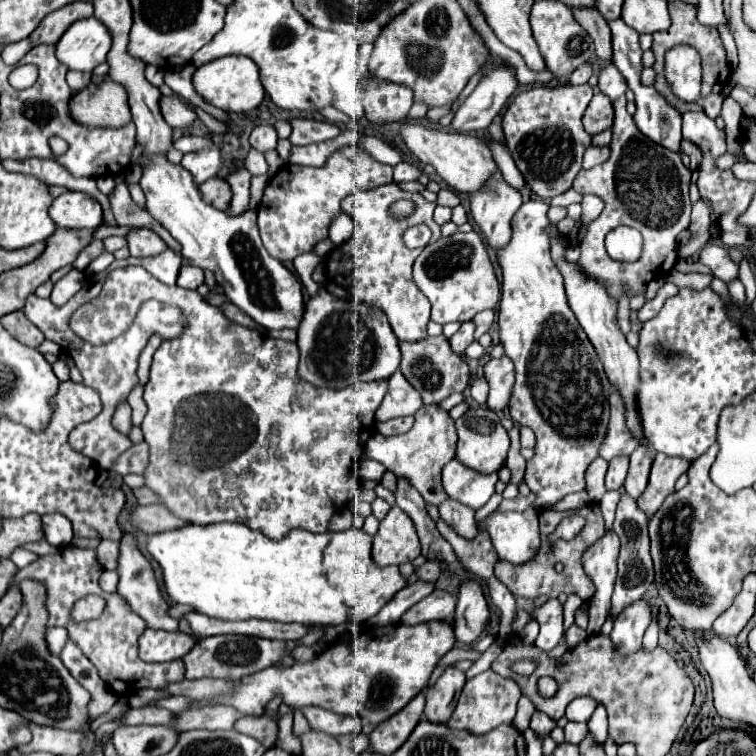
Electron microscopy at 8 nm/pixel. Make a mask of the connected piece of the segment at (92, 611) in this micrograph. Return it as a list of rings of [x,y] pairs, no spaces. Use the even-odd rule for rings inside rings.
[[[89,595],[89,597],[81,599],[81,601],[77,601],[77,605],[73,607],[73,617],[81,619],[81,621],[87,621],[89,617],[97,617],[97,613],[101,613],[101,609],[103,609],[101,597]]]

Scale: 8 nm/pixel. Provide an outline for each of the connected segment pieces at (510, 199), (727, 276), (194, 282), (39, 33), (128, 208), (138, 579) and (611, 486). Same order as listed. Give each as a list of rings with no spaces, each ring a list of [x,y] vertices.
[[[501,173],[493,177],[481,193],[471,197],[471,215],[485,235],[487,243],[499,251],[511,239],[511,217],[521,207],[521,193],[509,187]]]
[[[705,245],[699,253],[699,261],[711,269],[713,277],[717,277],[725,283],[731,283],[731,281],[739,279],[739,265],[731,261],[729,251],[725,247]]]
[[[183,265],[181,271],[179,271],[177,285],[185,287],[185,289],[197,289],[199,285],[203,285],[203,273],[201,273],[201,269],[197,269],[193,265]]]
[[[77,1],[77,3],[65,5],[65,7],[57,9],[57,11],[49,13],[29,39],[35,45],[57,43],[73,21],[85,19],[85,17],[91,17],[91,15],[93,15],[93,5],[89,1]]]
[[[117,183],[115,191],[109,195],[111,199],[111,209],[113,209],[113,215],[117,219],[119,225],[123,227],[145,227],[145,229],[151,229],[153,233],[157,233],[167,245],[171,245],[175,251],[177,251],[177,243],[173,241],[173,237],[169,237],[167,229],[155,221],[151,217],[151,213],[145,209],[145,207],[139,207],[131,195],[129,195],[129,189],[125,183]]]
[[[125,535],[121,539],[121,555],[119,555],[119,587],[117,593],[121,595],[121,599],[139,615],[145,619],[147,627],[155,627],[155,629],[163,629],[163,631],[179,631],[179,621],[167,617],[167,603],[161,597],[161,591],[157,587],[153,569],[149,565],[149,561],[141,555],[141,551],[135,545],[135,539],[131,535]]]
[[[617,457],[609,463],[607,471],[607,491],[621,491],[629,469],[629,457]]]

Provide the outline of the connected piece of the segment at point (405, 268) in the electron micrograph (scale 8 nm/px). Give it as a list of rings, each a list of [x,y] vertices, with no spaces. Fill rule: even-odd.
[[[389,183],[373,191],[351,193],[349,197],[345,197],[341,207],[355,219],[357,231],[351,237],[351,241],[331,249],[323,257],[327,279],[349,289],[355,299],[381,309],[387,315],[389,325],[399,341],[425,339],[431,305],[427,297],[413,285],[413,279],[411,279],[411,267],[417,255],[421,253],[421,249],[407,249],[401,241],[401,235],[407,227],[425,223],[433,231],[433,241],[437,241],[441,237],[441,229],[433,221],[435,203],[425,201],[419,193],[401,191],[395,183]],[[401,199],[411,201],[415,205],[415,211],[403,219],[397,219],[391,215],[391,205]]]

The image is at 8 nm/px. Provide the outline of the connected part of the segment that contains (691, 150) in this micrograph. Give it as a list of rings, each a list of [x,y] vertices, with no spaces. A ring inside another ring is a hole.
[[[683,139],[683,141],[681,141],[681,153],[689,155],[689,159],[691,159],[691,169],[697,169],[697,167],[701,165],[701,149],[699,149],[695,143]]]

